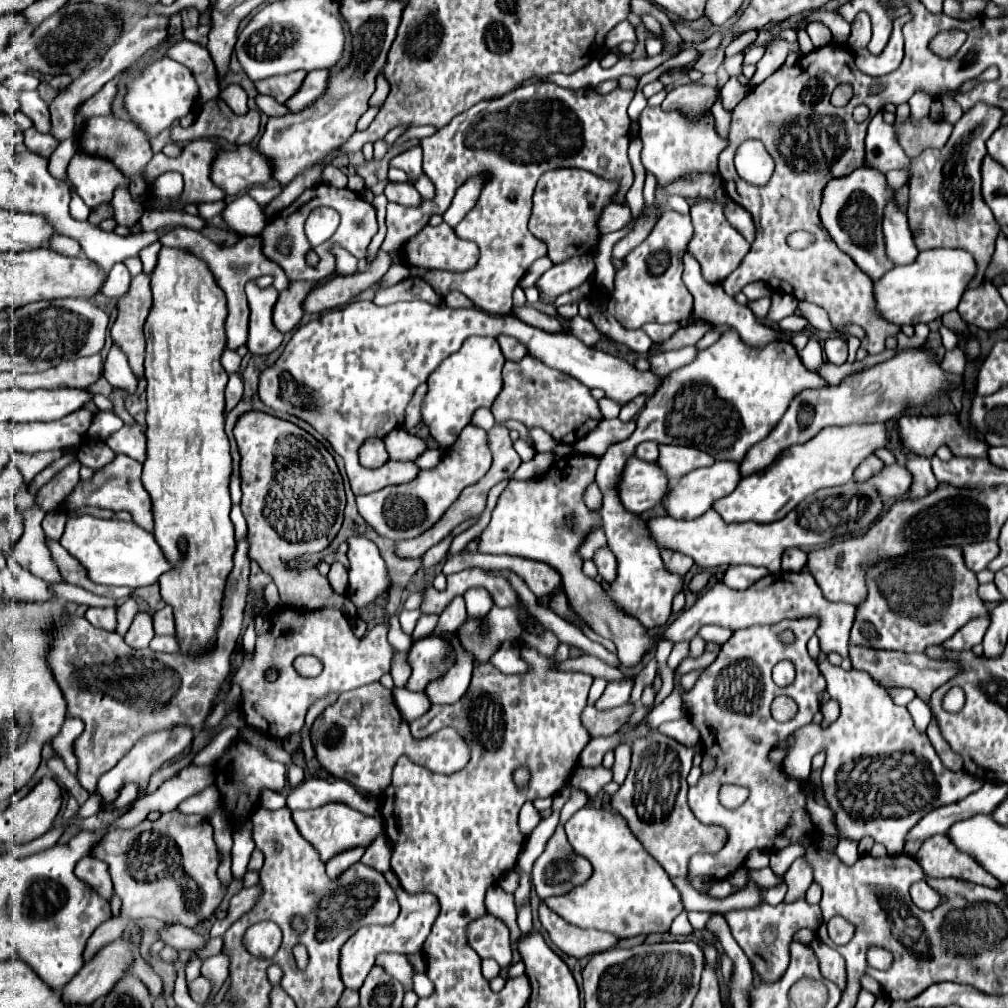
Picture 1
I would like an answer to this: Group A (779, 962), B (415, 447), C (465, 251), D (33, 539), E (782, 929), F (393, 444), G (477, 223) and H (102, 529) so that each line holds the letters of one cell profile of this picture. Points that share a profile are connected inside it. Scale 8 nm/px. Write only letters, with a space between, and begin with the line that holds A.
A E
B F
C
D
G
H

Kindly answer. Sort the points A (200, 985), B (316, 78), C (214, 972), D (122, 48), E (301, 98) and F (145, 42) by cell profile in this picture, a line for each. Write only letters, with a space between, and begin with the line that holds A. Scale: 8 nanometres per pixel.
A
B E
C
D F

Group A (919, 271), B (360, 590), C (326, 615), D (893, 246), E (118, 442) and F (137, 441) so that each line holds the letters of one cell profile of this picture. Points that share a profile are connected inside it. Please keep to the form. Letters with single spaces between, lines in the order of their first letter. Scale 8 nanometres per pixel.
A
B
C
D
E F

